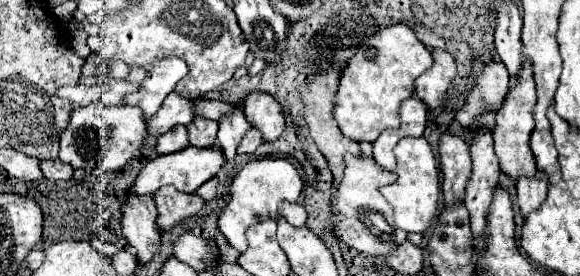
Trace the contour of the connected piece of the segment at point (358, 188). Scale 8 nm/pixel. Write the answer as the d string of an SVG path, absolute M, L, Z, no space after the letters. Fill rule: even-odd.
M346 156L346 170L344 170L344 178L342 178L342 184L338 186L338 196L336 196L336 208L340 212L340 224L334 216L330 220L332 220L336 234L354 250L366 252L370 256L388 256L390 252L394 252L394 248L398 248L398 244L402 244L406 240L406 232L394 226L394 210L380 196L380 186L394 184L394 180L396 180L396 174L386 172L374 158ZM366 212L380 212L384 216L384 220L392 226L392 232L380 232L374 226L366 226L360 218Z

